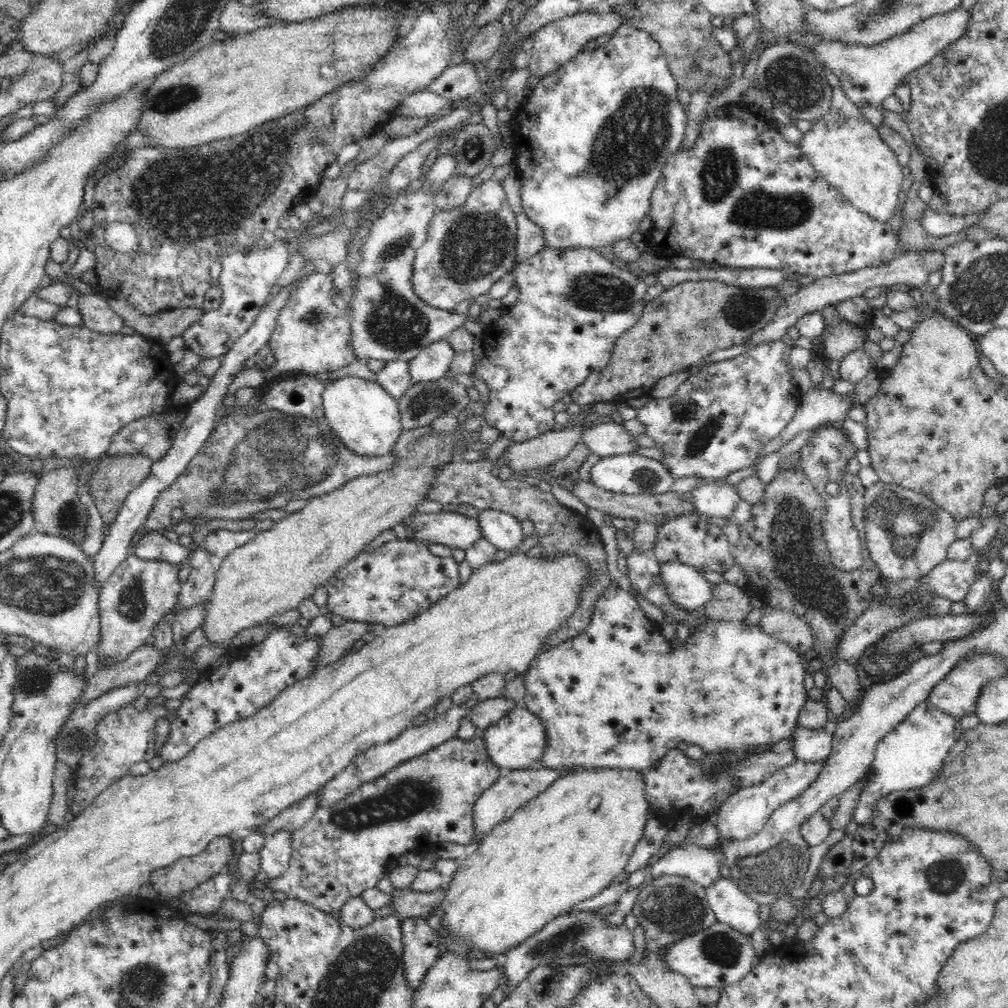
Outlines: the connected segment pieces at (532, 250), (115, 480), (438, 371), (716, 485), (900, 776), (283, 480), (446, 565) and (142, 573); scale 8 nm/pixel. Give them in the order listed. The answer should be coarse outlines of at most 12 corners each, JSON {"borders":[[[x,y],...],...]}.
{"borders":[[[516,215],[516,266],[545,246],[541,228]],[[143,454],[103,455],[90,492],[108,528],[150,474]],[[448,339],[408,362],[412,384],[447,375],[455,350]],[[720,481],[689,495],[698,514],[730,519],[741,502],[736,485]],[[926,699],[878,743],[853,814],[932,784],[960,719]],[[221,413],[143,531],[313,500],[399,456],[332,427]],[[398,538],[323,584],[338,620],[416,620],[458,563]],[[130,554],[99,594],[99,660],[144,647],[180,566]]]}

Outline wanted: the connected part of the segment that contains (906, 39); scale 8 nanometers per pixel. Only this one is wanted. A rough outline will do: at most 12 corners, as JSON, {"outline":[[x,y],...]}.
{"outline":[[958,7],[873,46],[805,48],[854,104],[882,107],[964,36]]}

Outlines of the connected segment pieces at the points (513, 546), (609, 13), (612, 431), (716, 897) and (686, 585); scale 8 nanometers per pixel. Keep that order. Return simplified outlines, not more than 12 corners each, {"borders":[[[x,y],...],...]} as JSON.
{"borders":[[[489,509],[478,518],[483,538],[512,552],[525,545],[514,515]],[[609,6],[564,16],[535,32],[531,76],[584,54],[625,18]],[[617,419],[590,425],[581,442],[600,457],[634,454],[634,435]],[[731,879],[706,888],[717,922],[745,935],[760,905]],[[680,562],[661,564],[666,593],[686,610],[712,600],[712,583]]]}

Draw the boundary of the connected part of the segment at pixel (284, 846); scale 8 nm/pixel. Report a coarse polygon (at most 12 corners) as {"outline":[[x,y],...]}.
{"outline":[[291,832],[265,835],[261,870],[268,879],[289,868]]}

